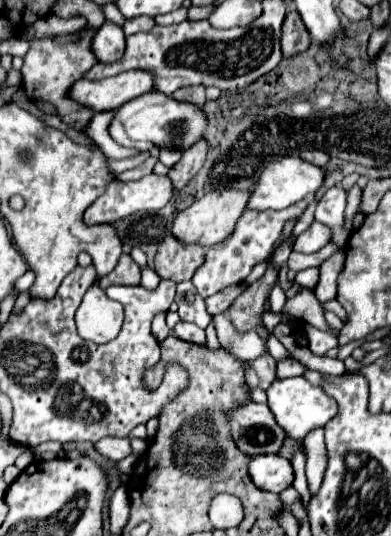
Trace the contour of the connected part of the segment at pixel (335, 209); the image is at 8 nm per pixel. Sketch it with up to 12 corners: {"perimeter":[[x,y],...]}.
{"perimeter":[[332,187],[322,195],[314,213],[330,227],[330,243],[344,249],[350,237],[344,209],[346,191]]}

